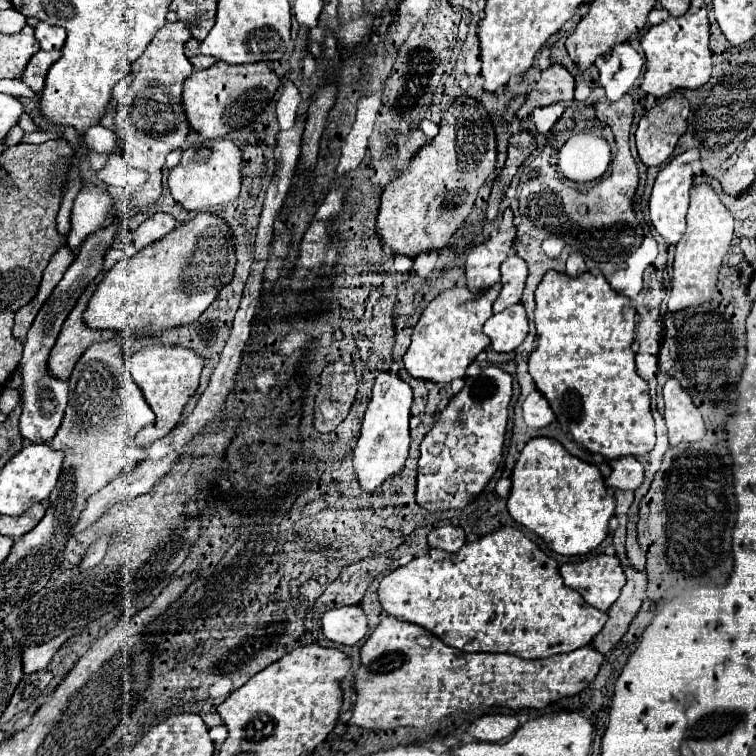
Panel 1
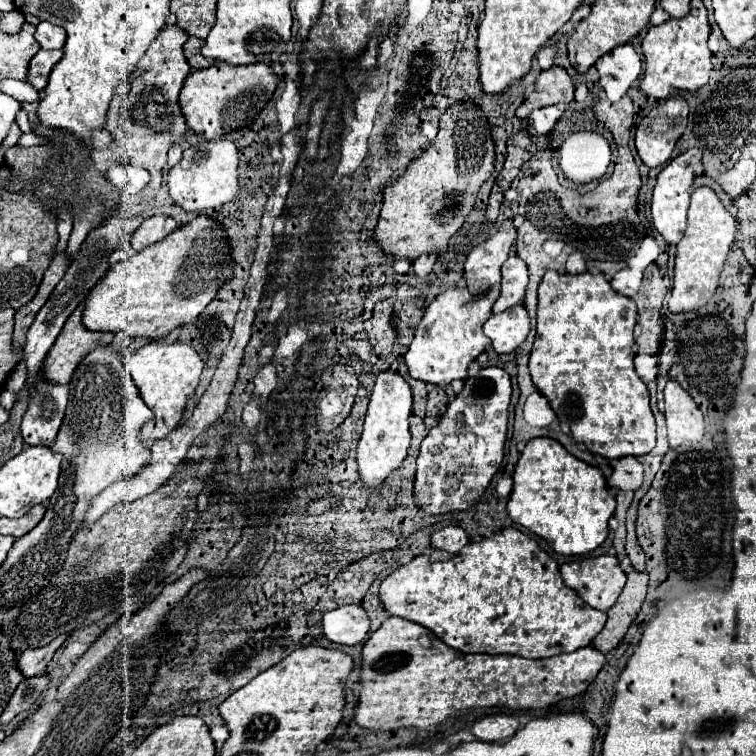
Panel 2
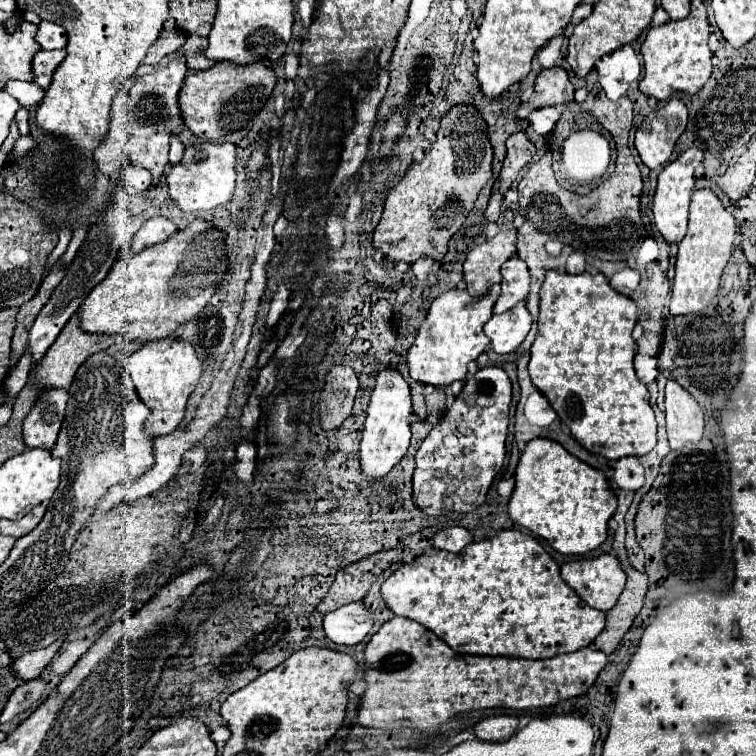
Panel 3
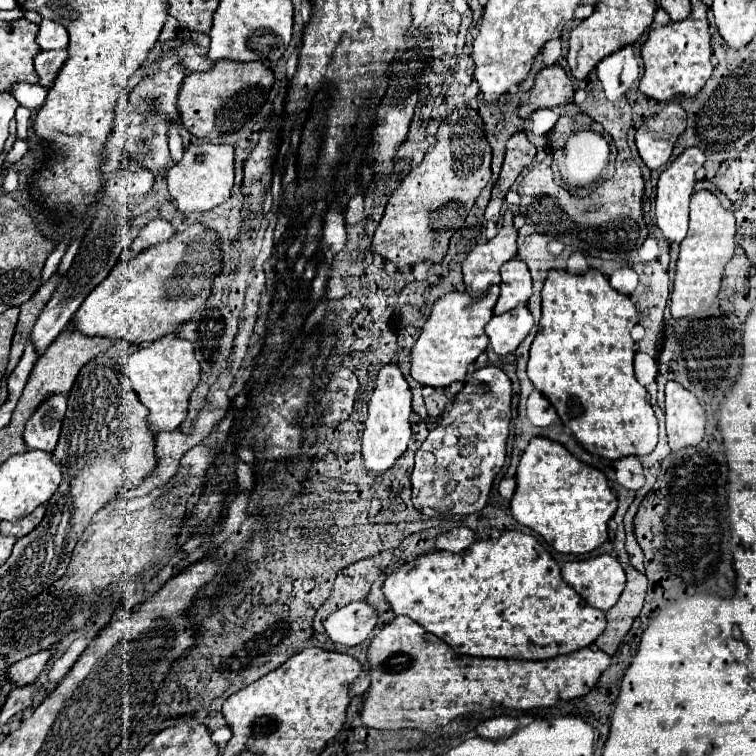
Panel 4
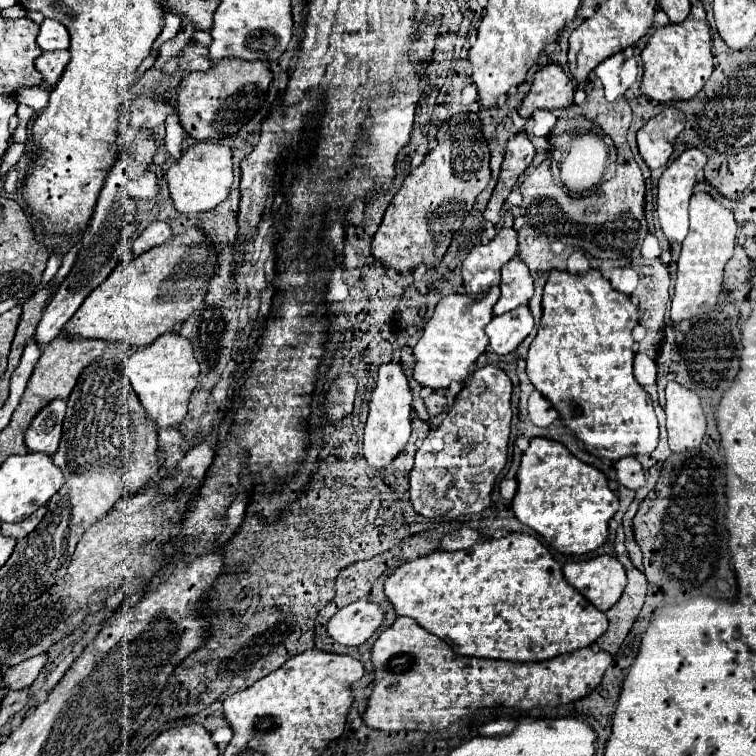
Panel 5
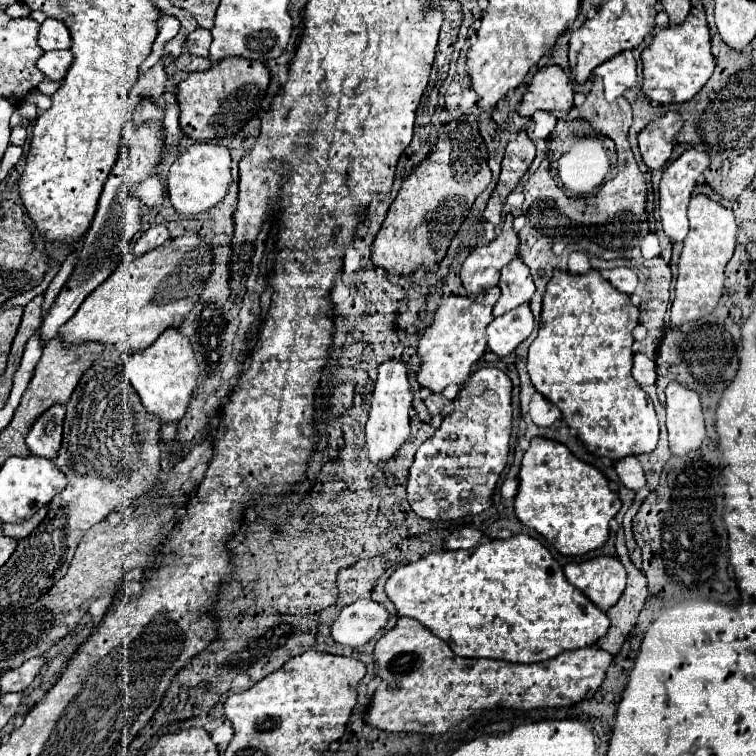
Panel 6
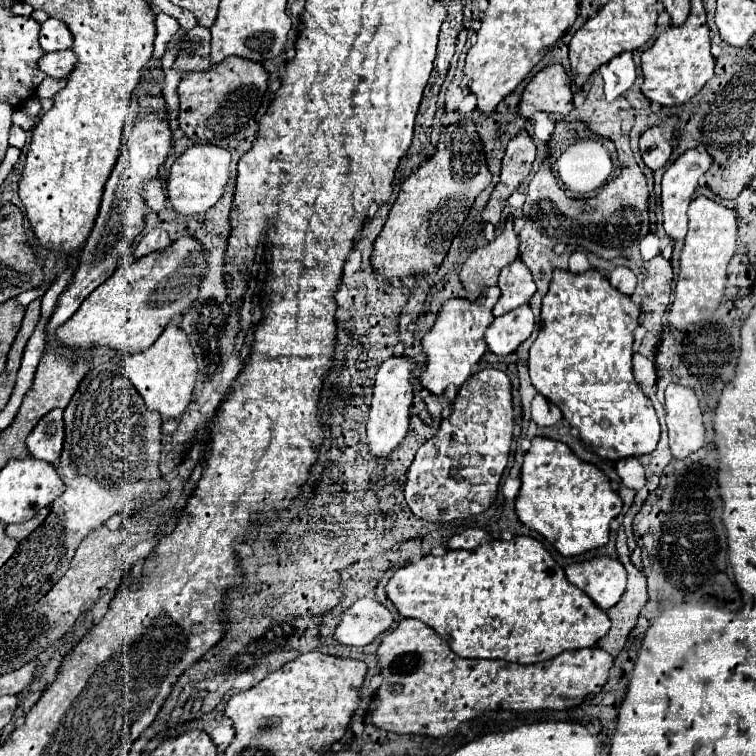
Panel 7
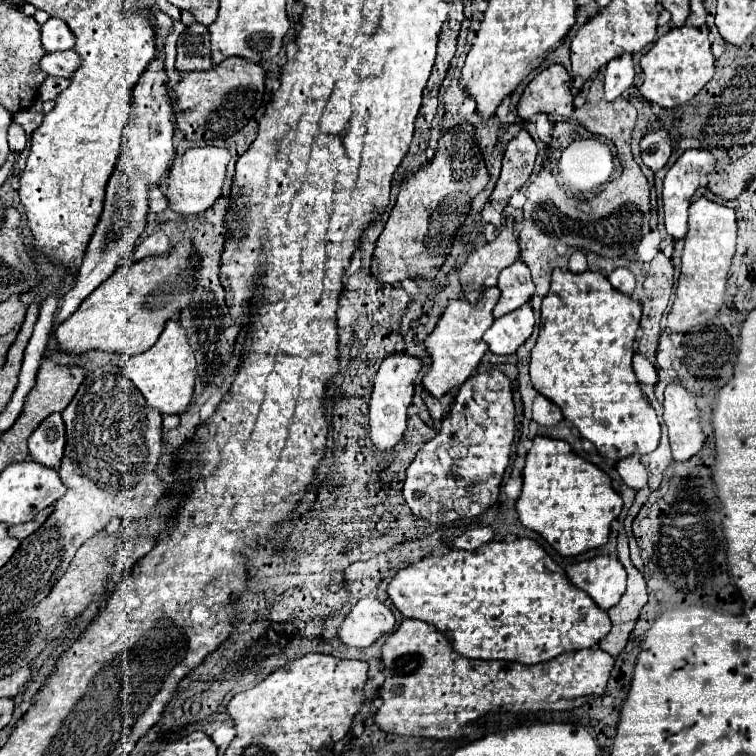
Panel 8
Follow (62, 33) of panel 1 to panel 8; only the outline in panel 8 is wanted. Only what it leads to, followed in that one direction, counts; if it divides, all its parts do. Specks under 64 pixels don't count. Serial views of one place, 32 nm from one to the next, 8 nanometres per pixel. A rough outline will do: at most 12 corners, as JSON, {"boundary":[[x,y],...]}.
{"boundary":[[64,20],[42,24],[48,52],[70,50],[76,36]]}

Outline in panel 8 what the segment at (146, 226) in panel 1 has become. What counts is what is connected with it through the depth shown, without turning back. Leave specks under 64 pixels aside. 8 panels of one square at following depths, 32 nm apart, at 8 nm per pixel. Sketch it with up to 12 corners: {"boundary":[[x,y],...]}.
{"boundary":[[156,230],[130,254],[132,262],[168,254],[166,234]]}

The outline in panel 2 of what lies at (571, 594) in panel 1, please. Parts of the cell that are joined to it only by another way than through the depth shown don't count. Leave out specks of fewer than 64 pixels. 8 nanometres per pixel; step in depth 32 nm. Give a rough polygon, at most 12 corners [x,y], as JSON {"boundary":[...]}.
{"boundary":[[516,528],[380,584],[464,654],[550,658],[606,612]]}

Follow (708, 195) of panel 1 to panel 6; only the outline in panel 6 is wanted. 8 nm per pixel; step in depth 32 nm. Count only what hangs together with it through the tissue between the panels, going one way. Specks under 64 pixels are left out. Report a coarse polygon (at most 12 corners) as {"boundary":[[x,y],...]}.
{"boundary":[[690,200],[670,322],[700,320],[724,292],[732,210]]}

